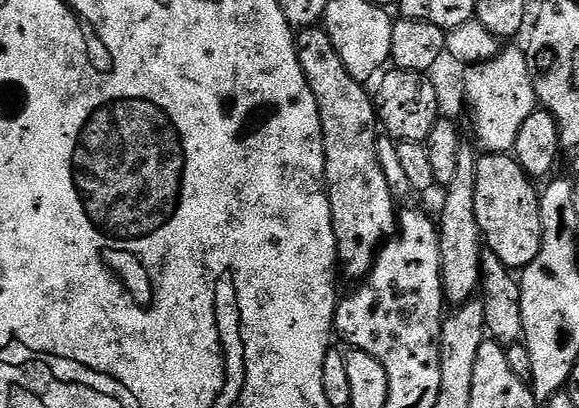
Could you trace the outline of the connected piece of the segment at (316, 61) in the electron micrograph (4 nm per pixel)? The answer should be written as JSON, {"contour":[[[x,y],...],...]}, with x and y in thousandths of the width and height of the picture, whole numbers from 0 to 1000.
{"contour":[[[553,61],[525,66],[511,86],[516,167],[523,167],[527,201],[544,235],[544,255],[551,265],[551,294],[558,314],[558,353],[561,355],[561,463],[568,468],[572,500],[572,549],[582,591],[582,630],[587,650],[604,672],[610,686],[629,684],[653,613],[658,610],[686,544],[682,498],[668,456],[668,439],[651,390],[653,321],[648,316],[651,275],[646,243],[630,223],[632,213],[592,167],[592,147],[585,147],[585,127],[579,127],[579,108],[572,108],[572,88]]]}

